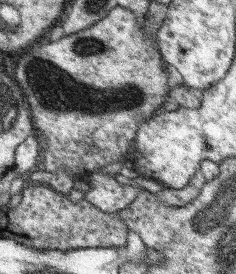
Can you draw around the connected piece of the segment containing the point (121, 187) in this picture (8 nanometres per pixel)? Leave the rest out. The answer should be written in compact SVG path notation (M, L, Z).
M96 170L90 176L90 190L84 194L94 206L104 212L124 211L139 195L138 188L118 182L113 175Z

